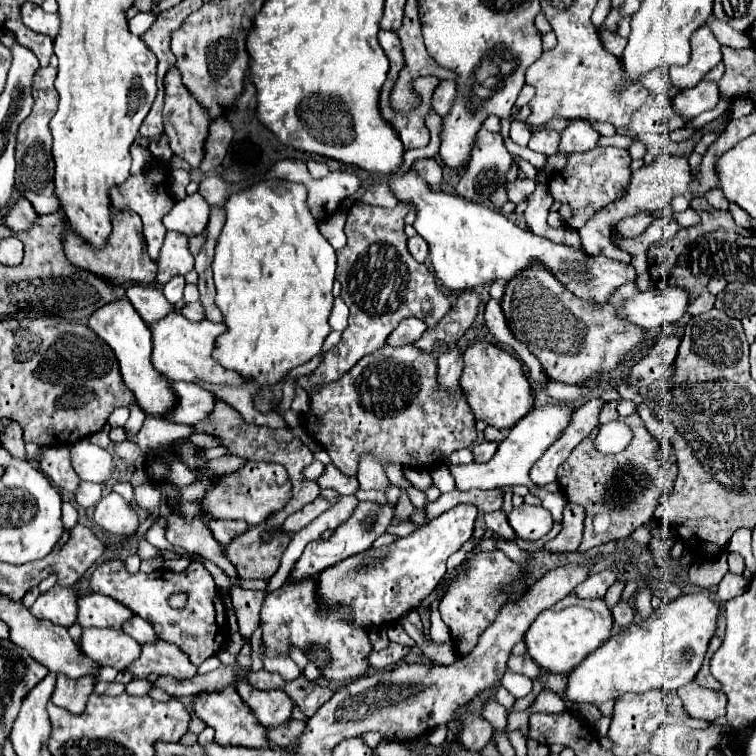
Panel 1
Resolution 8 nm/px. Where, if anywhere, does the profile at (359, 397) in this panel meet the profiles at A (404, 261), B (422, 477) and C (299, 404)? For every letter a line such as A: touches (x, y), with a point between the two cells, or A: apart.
A: touches (347, 371)
B: touches (417, 469)
C: touches (309, 405)

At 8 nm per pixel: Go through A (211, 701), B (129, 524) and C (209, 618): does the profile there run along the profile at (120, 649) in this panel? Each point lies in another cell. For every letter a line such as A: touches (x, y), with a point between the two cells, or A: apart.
A: apart
B: apart
C: apart

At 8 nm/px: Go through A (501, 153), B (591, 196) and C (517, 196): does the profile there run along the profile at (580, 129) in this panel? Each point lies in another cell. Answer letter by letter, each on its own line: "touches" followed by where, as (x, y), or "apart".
A: apart
B: touches (581, 151)
C: apart

